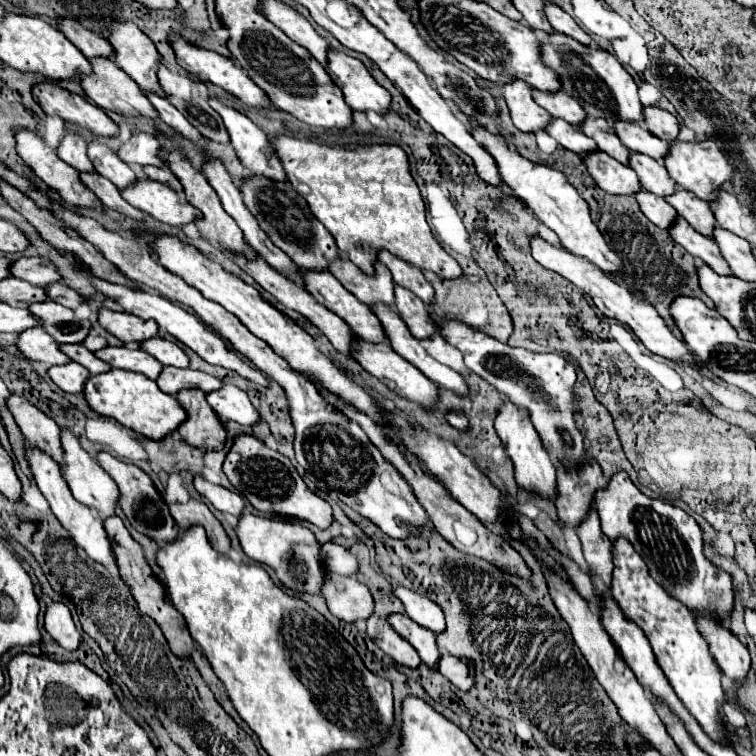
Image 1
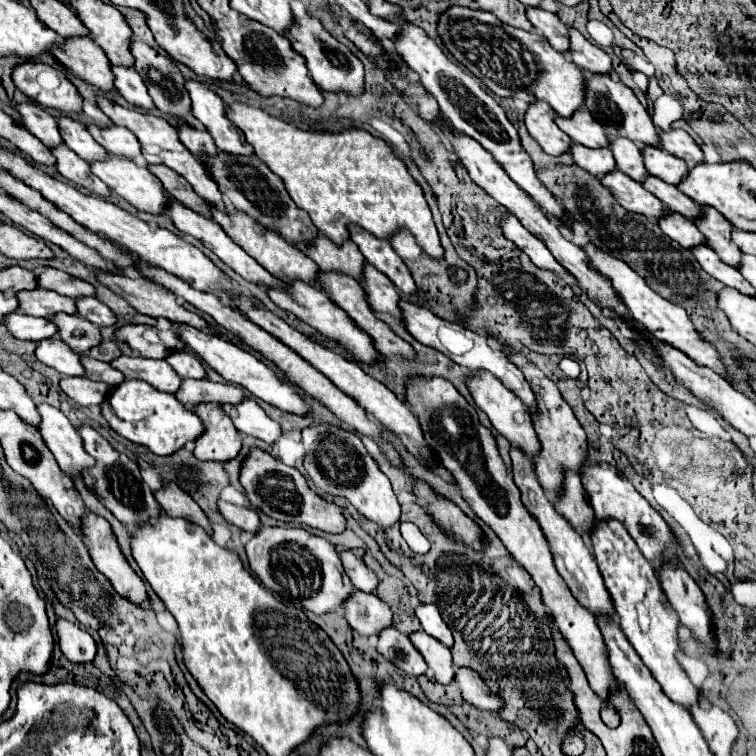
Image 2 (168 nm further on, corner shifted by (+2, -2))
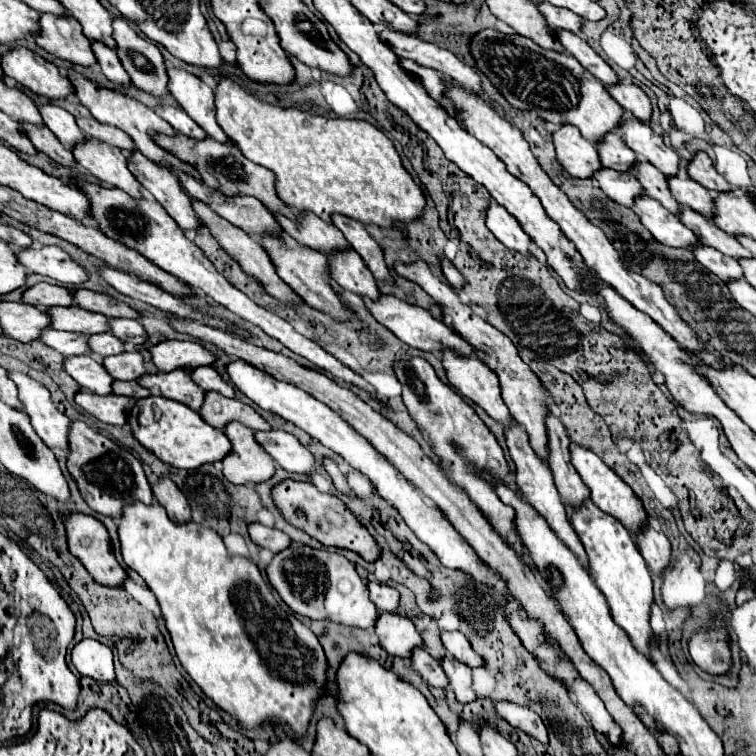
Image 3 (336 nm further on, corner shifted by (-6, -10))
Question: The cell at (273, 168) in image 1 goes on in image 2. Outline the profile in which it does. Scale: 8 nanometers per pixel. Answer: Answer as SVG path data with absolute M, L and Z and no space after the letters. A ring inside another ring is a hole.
M186 80L184 86L192 98L192 116L206 126L214 144L224 152L250 156L252 146L244 140L242 132L224 116L226 106L222 98L200 80Z

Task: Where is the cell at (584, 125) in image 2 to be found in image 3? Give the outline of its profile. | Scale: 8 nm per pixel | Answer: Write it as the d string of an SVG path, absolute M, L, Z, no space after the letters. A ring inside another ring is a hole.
M608 132L600 142L596 142L598 148L598 156L602 166L612 168L612 170L620 170L626 172L630 170L630 164L634 164L636 154L630 152L630 148L626 148L626 144L622 144L622 138L618 136L618 132Z

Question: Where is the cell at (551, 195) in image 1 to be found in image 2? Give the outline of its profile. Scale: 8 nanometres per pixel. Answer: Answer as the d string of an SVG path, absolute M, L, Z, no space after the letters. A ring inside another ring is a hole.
M588 242L588 246L586 246L586 254L590 256L590 262L594 264L594 268L598 268L598 272L610 276L614 290L620 294L620 298L622 298L622 302L628 306L632 318L634 318L642 328L646 328L656 340L662 340L664 344L670 344L670 346L674 346L674 348L680 348L680 352L684 352L686 356L690 356L690 360L694 360L694 364L712 368L718 376L722 376L722 378L728 380L730 384L734 382L734 378L732 378L732 374L726 370L724 360L722 360L722 356L718 354L718 350L716 350L712 344L708 344L706 340L698 338L698 332L696 332L694 324L690 322L686 310L684 310L680 304L672 304L672 302L668 302L668 300L664 300L662 296L658 296L628 264L622 264L622 260L618 260L618 258L614 258L614 256L608 256L606 252L598 250L592 242Z

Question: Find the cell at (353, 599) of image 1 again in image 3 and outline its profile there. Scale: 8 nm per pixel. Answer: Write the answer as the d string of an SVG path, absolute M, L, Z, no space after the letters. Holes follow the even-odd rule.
M396 612L378 614L374 632L380 640L380 646L392 656L406 658L410 654L410 648L422 644L422 638L420 638L418 630L414 628L412 620L406 616L400 616Z

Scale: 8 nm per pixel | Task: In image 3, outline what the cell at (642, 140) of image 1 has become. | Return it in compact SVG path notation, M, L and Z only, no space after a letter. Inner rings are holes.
M668 176L668 188L672 192L672 196L688 208L694 208L696 212L712 218L714 214L714 204L712 204L712 192L706 190L702 184L698 184L696 180L692 180L690 176Z

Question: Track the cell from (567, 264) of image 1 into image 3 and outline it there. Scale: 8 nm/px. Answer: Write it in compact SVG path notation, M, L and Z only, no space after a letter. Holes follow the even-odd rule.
M492 204L488 208L486 224L490 232L510 250L518 250L524 256L532 256L530 246L534 244L530 236L524 232L524 228L518 224L518 220L500 204Z

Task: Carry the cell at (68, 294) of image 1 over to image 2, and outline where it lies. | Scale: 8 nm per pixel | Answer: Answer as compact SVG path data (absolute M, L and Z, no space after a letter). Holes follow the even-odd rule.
M94 296L78 298L76 306L78 306L78 314L96 326L114 326L116 324L116 314L110 312L110 308Z

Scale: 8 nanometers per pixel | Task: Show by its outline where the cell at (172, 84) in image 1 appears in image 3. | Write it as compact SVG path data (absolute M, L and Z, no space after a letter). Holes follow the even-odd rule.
M114 18L114 40L118 44L118 58L140 90L158 100L170 94L166 62L156 44L144 40L124 18Z

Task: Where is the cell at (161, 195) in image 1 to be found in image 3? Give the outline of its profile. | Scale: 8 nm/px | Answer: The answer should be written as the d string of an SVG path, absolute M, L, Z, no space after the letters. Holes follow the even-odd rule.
M88 140L86 144L72 148L72 152L76 162L90 170L100 182L122 188L132 198L142 198L142 184L128 170L128 158L120 148Z

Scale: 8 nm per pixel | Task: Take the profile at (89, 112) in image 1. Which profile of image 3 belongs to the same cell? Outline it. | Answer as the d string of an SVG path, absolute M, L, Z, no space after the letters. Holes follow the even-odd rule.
M16 46L12 52L4 54L2 68L4 74L14 78L20 86L48 100L66 100L70 94L74 94L72 82L66 80L66 76L62 76L54 64L46 62L24 46Z

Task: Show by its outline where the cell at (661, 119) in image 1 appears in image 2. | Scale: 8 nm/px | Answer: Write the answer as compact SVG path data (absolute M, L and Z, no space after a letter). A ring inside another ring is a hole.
M684 130L662 132L660 140L662 140L662 146L664 146L666 152L670 152L676 158L684 160L690 168L694 164L702 164L702 160L704 160L702 150L700 150L700 146L694 142L694 138L688 132L684 132Z

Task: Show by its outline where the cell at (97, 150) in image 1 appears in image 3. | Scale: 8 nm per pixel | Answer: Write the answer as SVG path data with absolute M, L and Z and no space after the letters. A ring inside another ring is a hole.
M48 104L40 108L42 118L46 122L46 126L56 134L56 138L66 146L66 148L74 148L78 144L88 142L88 138L80 132L76 120L72 114L68 114L64 108Z

